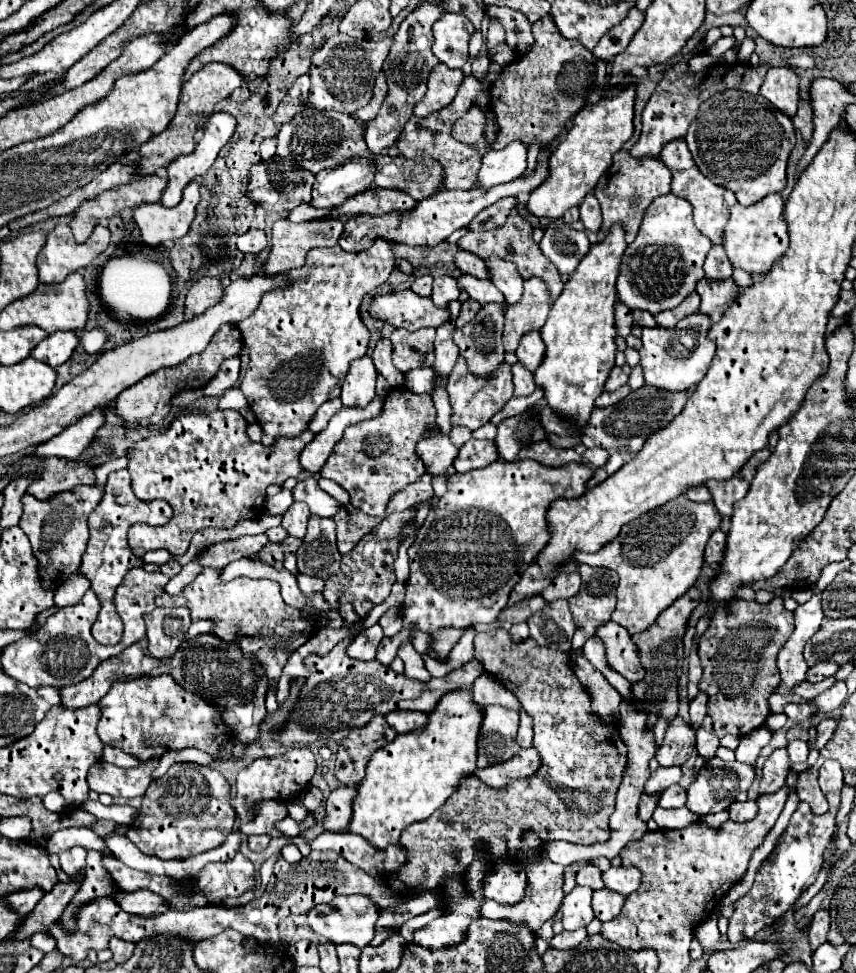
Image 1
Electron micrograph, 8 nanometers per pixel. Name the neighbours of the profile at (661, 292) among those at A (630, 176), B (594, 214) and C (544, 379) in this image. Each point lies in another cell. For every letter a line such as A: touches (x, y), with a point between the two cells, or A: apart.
A: touches (644, 215)
B: apart
C: touches (619, 272)

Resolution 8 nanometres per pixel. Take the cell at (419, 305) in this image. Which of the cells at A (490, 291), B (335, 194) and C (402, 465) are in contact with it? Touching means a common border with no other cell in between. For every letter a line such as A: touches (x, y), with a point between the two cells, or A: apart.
A: apart
B: apart
C: apart

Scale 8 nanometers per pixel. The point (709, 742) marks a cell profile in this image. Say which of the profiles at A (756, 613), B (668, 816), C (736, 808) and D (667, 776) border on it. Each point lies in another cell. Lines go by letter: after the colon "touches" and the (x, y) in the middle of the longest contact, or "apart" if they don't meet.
A: touches (712, 727)
B: apart
C: apart
D: apart

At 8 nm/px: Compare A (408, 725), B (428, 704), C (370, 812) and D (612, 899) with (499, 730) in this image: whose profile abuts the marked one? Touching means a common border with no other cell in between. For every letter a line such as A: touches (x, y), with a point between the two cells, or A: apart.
A: apart
B: apart
C: touches (478, 737)
D: apart

